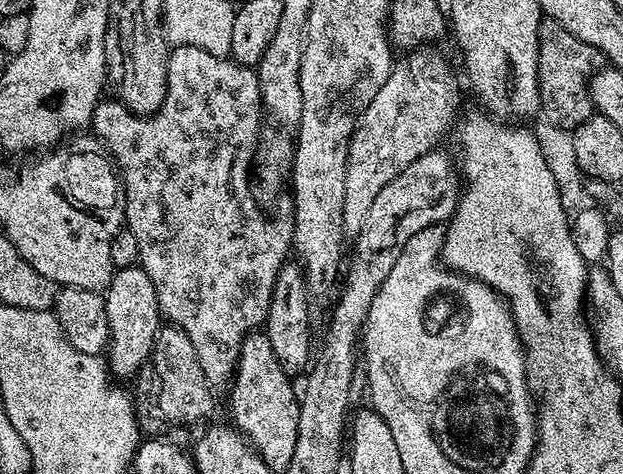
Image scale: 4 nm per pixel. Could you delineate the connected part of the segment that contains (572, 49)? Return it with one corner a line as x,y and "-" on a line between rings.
542,20
539,27
539,95
540,116
546,117
557,129
572,131
594,116
593,100
589,97
589,80
606,64
605,56
591,43
575,39
557,21

